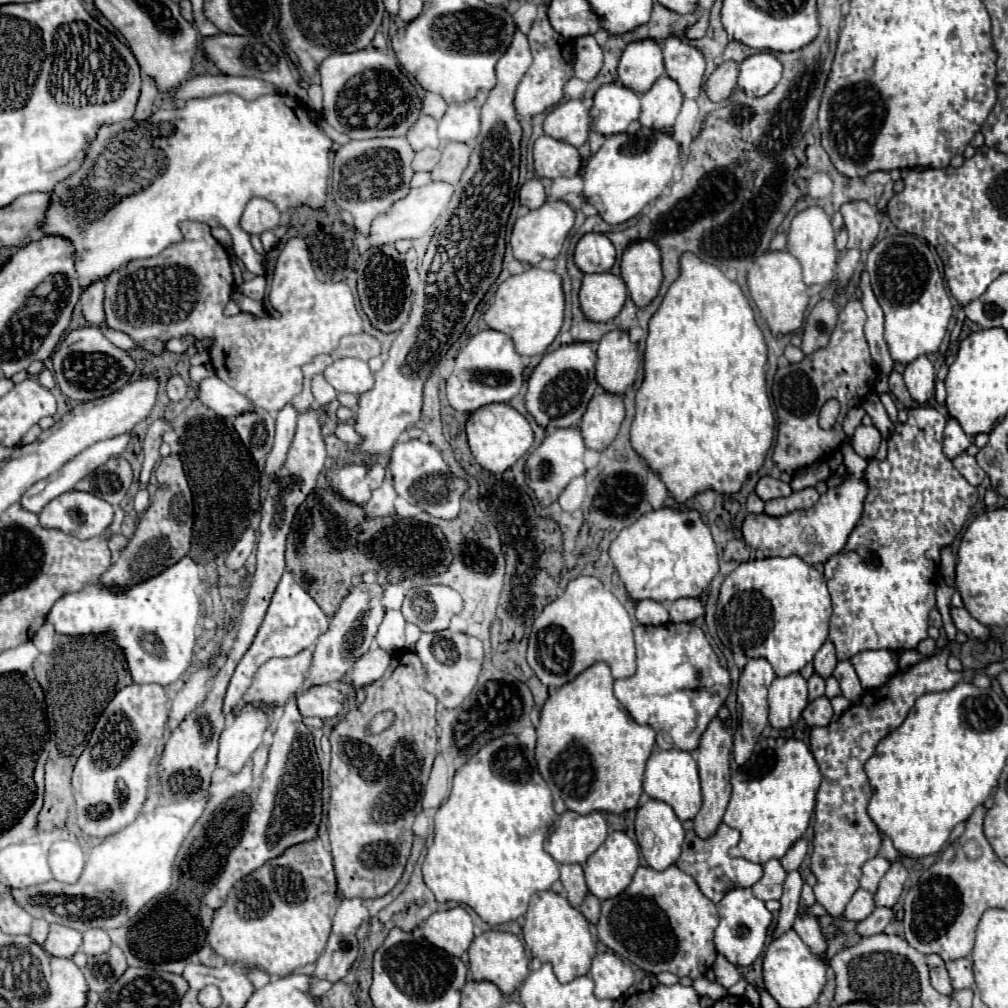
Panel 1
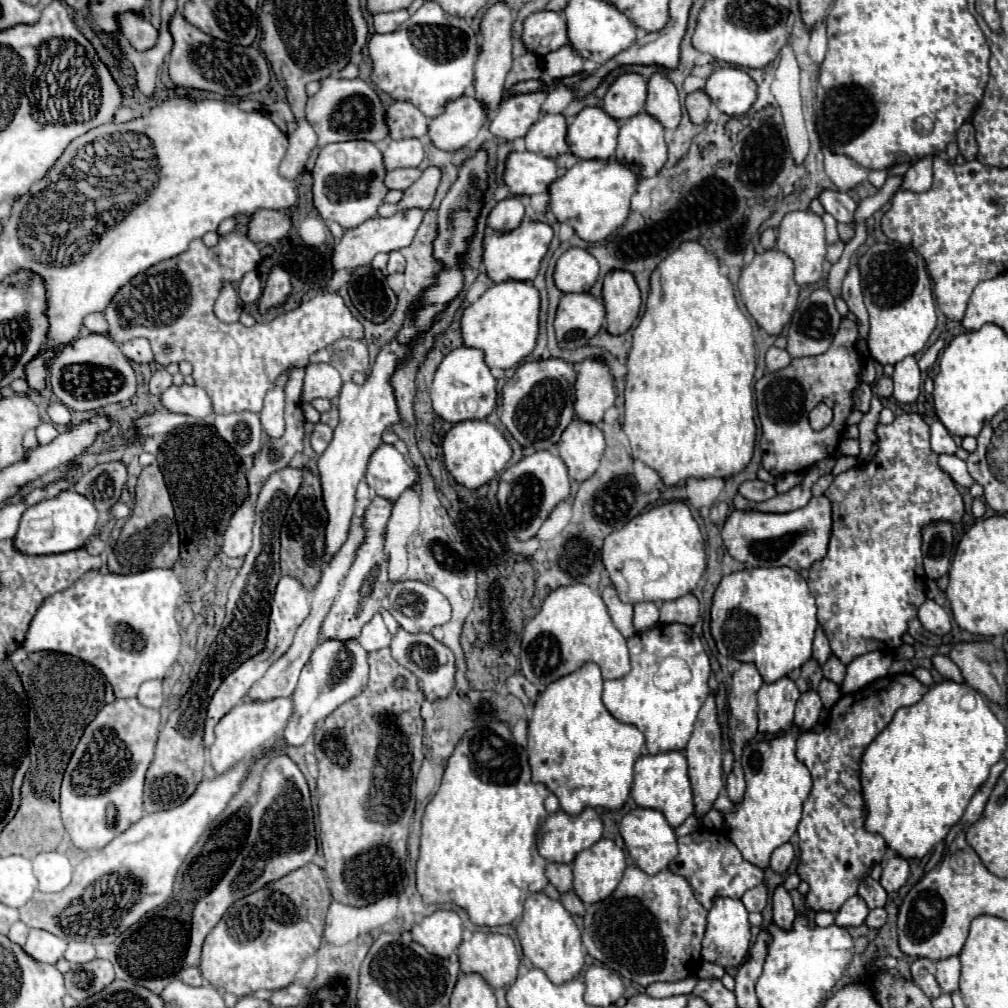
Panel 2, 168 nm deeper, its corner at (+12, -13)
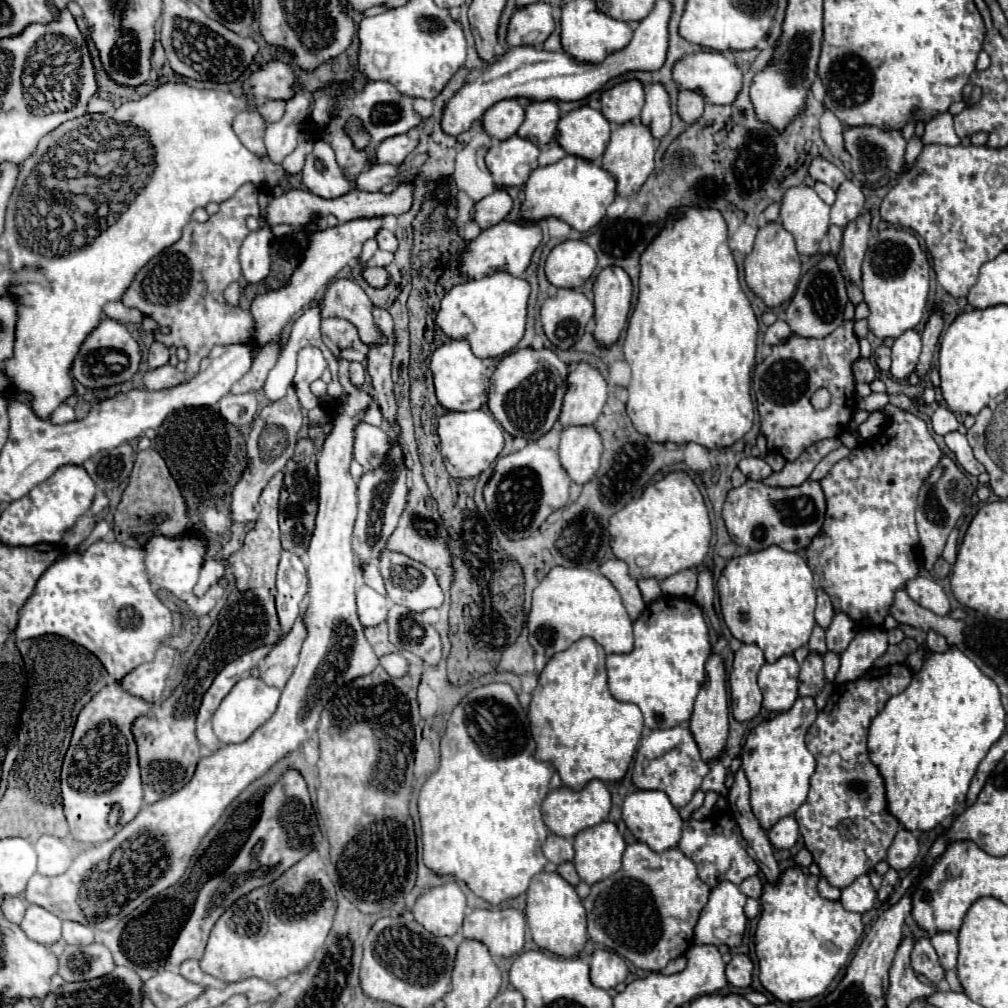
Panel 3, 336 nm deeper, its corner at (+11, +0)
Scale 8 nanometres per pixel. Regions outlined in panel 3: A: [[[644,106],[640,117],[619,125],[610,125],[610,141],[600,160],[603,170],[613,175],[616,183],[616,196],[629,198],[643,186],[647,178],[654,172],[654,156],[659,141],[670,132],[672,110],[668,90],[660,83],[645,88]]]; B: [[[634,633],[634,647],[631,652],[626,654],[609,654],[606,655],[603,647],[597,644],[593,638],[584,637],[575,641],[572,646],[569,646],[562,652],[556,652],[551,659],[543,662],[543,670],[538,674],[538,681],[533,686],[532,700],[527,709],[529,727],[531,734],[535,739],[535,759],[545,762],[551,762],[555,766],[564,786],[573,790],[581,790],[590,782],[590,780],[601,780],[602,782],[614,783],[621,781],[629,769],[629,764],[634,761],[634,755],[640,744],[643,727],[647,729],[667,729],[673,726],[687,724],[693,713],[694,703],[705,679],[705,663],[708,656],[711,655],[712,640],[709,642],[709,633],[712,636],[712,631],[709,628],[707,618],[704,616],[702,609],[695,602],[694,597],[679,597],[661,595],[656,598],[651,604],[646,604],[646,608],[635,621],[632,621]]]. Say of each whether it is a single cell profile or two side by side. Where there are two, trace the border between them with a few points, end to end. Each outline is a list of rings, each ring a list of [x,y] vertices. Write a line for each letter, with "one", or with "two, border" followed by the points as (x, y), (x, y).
A: two, border (640, 117), (640, 120), (648, 128), (650, 134), (658, 142)
B: two, border (606, 655), (605, 670), (610, 693), (620, 701), (634, 703), (643, 716), (644, 725)

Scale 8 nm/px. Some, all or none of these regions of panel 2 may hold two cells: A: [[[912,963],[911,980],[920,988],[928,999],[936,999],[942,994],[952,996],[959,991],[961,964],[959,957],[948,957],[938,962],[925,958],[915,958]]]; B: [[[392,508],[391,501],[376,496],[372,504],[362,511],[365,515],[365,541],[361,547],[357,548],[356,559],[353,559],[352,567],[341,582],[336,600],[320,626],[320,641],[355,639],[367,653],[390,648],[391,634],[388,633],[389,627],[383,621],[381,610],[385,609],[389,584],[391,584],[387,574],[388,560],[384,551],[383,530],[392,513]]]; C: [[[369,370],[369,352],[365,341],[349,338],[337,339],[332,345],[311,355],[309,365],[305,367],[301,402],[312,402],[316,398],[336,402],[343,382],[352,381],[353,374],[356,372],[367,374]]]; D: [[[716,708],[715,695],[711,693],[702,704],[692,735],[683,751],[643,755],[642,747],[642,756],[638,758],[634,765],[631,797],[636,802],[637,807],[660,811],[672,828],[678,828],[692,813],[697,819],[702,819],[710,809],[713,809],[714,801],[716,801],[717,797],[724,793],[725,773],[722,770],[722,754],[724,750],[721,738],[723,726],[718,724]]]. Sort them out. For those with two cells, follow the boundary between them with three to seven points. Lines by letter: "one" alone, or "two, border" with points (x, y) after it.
A: two, border (935, 962), (935, 981), (943, 993)
B: two, border (380, 614), (375, 614), (361, 629), (357, 640)
C: two, border (309, 364), (315, 362), (331, 364), (339, 372), (343, 381)
D: two, border (683, 751), (692, 793), (693, 812)

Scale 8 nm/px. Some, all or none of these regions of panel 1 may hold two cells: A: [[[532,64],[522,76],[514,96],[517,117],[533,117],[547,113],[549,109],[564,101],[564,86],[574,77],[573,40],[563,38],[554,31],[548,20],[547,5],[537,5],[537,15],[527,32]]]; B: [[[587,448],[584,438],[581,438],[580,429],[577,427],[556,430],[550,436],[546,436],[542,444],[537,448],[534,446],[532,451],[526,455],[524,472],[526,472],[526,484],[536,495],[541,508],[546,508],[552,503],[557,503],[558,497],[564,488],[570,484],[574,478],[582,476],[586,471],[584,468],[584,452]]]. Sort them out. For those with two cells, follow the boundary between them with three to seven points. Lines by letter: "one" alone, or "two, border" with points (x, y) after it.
A: one
B: one

